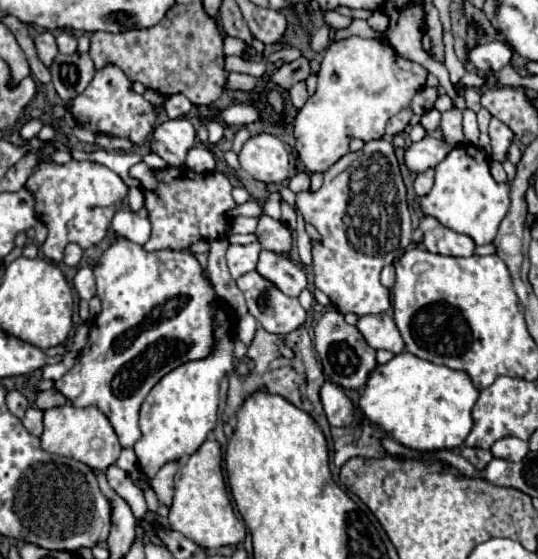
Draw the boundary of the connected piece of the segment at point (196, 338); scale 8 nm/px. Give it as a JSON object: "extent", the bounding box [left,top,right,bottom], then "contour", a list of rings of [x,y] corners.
{"extent":[55,237,217,447],"contour":[[[117,237],[101,255],[95,271],[97,297],[101,299],[103,309],[95,319],[85,351],[81,351],[79,361],[55,381],[55,389],[61,391],[75,407],[97,405],[107,419],[111,421],[123,447],[133,447],[141,437],[137,419],[139,409],[147,393],[157,385],[167,373],[181,367],[183,363],[205,359],[211,355],[215,339],[215,307],[217,293],[211,281],[205,277],[205,267],[197,261],[191,251],[145,251],[141,245],[131,243],[129,239]]]}

